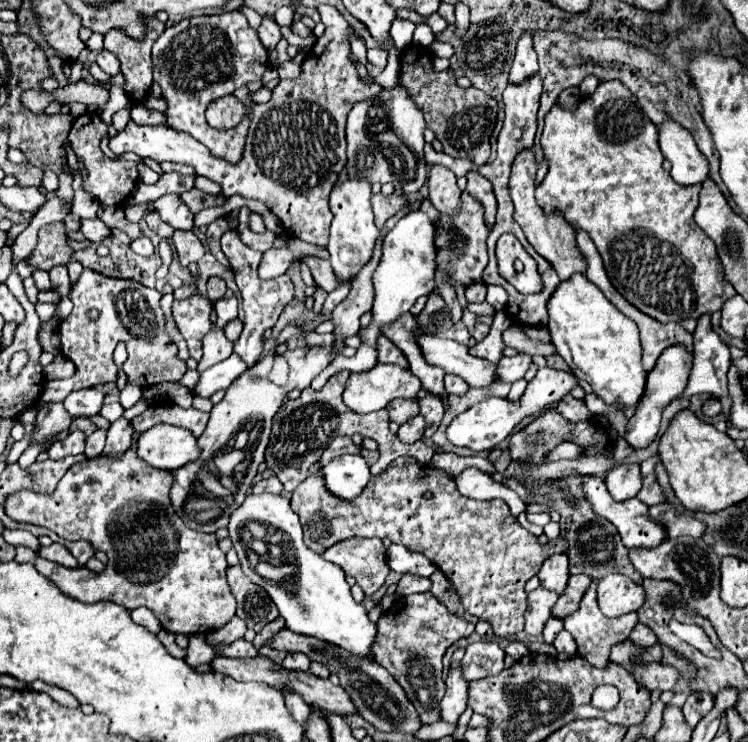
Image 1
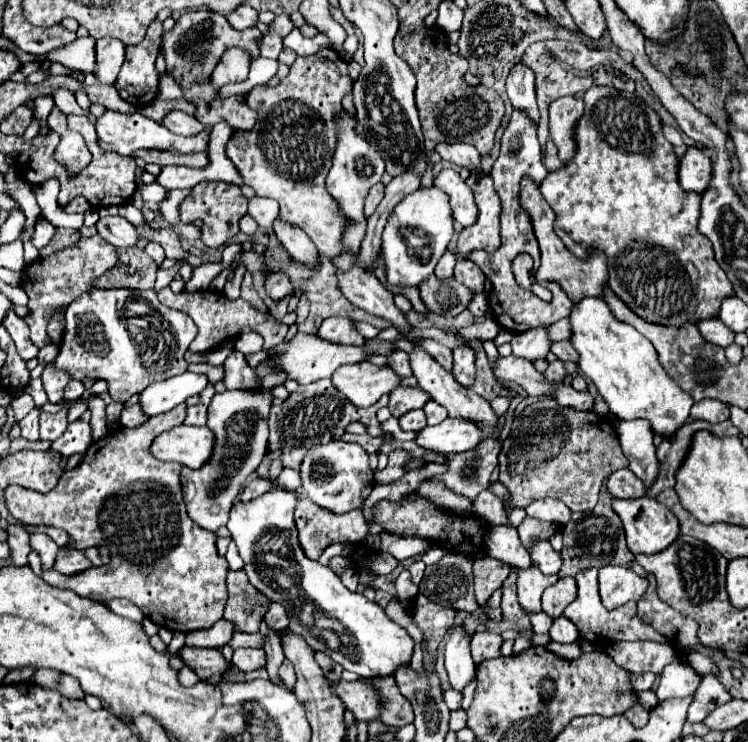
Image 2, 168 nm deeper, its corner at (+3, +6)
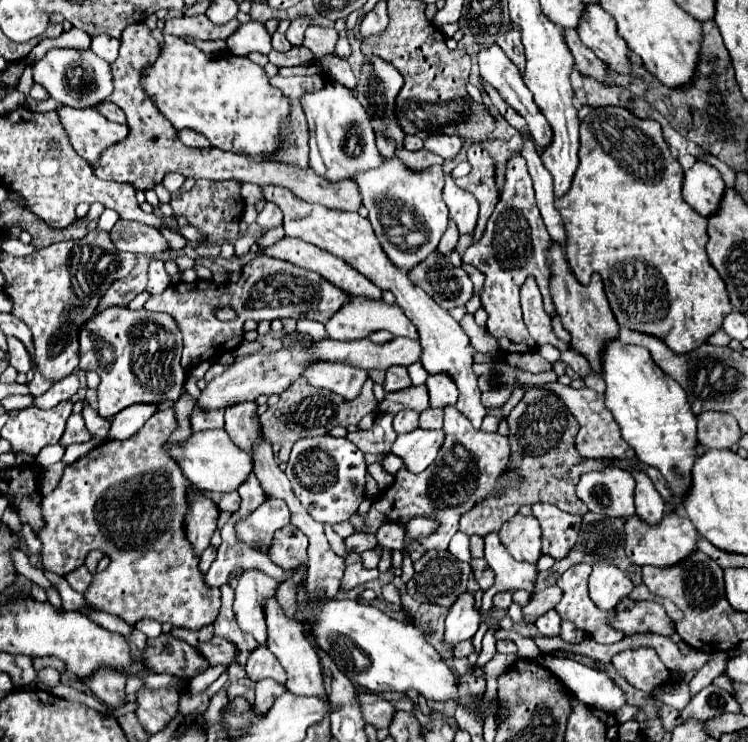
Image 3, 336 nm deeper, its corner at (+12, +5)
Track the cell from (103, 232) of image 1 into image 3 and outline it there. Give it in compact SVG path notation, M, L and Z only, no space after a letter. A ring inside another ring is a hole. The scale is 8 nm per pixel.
M118 221L114 229L110 231L112 241L118 251L132 251L136 255L158 255L162 251L168 251L170 245L162 237L162 233L154 227L142 225L138 221Z

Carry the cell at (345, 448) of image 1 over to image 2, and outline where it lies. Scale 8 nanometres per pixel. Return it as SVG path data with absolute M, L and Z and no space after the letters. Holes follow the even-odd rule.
M343 434L343 440L345 442L357 442L357 444L361 444L361 448L367 452L367 454L371 454L371 452L377 452L379 448L381 448L381 444L385 442L385 438L373 438L373 436L369 436L369 434L365 434L365 436L355 436L355 434Z

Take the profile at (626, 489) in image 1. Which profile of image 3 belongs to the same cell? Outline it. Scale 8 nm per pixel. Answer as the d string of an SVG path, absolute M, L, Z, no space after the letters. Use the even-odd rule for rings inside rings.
M606 467L604 471L594 471L594 473L590 471L582 475L576 487L576 495L580 497L582 503L588 505L590 511L628 519L636 513L634 487L636 487L636 481L632 473L618 467ZM596 487L602 487L600 501L596 501L592 495Z

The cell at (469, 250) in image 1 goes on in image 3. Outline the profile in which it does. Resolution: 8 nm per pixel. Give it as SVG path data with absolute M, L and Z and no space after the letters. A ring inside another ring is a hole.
M478 143L468 147L468 161L472 165L472 171L470 171L470 175L456 179L456 185L464 191L470 191L480 201L480 217L478 217L478 225L474 231L474 237L480 239L480 235L484 233L486 221L498 203L496 161Z

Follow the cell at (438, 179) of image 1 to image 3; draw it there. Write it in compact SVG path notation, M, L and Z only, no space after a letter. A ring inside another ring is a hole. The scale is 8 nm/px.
M446 175L444 201L450 209L450 217L456 221L460 233L472 233L478 221L478 201L472 193L460 189L450 175Z

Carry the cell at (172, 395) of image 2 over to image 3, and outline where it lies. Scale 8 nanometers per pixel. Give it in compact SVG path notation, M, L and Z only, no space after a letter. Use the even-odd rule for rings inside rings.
M134 405L134 407L126 407L124 411L120 411L120 415L116 415L112 419L110 431L106 435L106 441L124 441L130 439L154 413L156 413L156 405Z

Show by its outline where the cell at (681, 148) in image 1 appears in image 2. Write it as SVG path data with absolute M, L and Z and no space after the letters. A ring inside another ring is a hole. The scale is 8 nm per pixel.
M687 146L687 152L679 158L677 176L679 176L679 184L683 190L703 194L703 190L707 188L709 178L711 178L709 156L703 154L703 150L699 146Z

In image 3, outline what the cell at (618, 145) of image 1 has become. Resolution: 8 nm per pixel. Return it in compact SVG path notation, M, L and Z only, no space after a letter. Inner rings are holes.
M600 107L600 109L592 109L580 125L580 165L576 169L576 175L574 175L574 181L572 181L572 187L570 187L568 195L564 195L560 201L556 201L556 209L560 211L560 215L564 219L566 233L568 233L566 255L568 255L568 265L570 265L574 277L582 285L588 285L592 273L600 273L600 277L604 281L604 291L606 291L608 303L612 307L612 313L614 313L618 325L628 327L628 329L638 331L638 333L658 337L676 355L684 355L684 353L694 351L696 347L700 347L700 343L704 343L712 333L716 333L722 327L724 315L728 315L732 311L726 285L724 285L724 281L720 279L718 271L712 267L712 263L706 255L706 243L708 243L706 227L708 227L708 221L704 217L700 217L692 207L688 207L688 203L684 203L684 199L682 199L682 181L684 181L684 169L670 155L668 143L662 137L660 123L648 121L648 119L638 119L622 107Z

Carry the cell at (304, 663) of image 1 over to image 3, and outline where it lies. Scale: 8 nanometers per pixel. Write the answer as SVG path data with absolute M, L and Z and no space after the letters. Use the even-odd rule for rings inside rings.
M262 679L256 685L256 699L252 705L252 711L256 711L256 715L266 715L274 703L276 697L280 697L286 689L282 685L278 685L272 679Z

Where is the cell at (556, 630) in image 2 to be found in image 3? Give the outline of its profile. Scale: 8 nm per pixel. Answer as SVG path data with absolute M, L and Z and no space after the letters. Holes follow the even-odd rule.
M550 609L546 611L546 615L536 619L534 625L544 637L556 637L560 633L560 615L556 615L556 611Z

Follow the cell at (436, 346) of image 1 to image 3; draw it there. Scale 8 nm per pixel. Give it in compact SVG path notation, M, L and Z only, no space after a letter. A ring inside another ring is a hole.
M548 383L544 385L546 389L554 391L556 395L562 397L562 401L566 403L566 407L572 411L572 415L576 417L580 431L576 435L576 449L580 451L582 457L588 459L632 459L634 451L632 447L620 437L620 425L616 423L616 419L612 419L612 413L604 407L604 393L596 393L588 387L584 389L572 389L560 383Z

